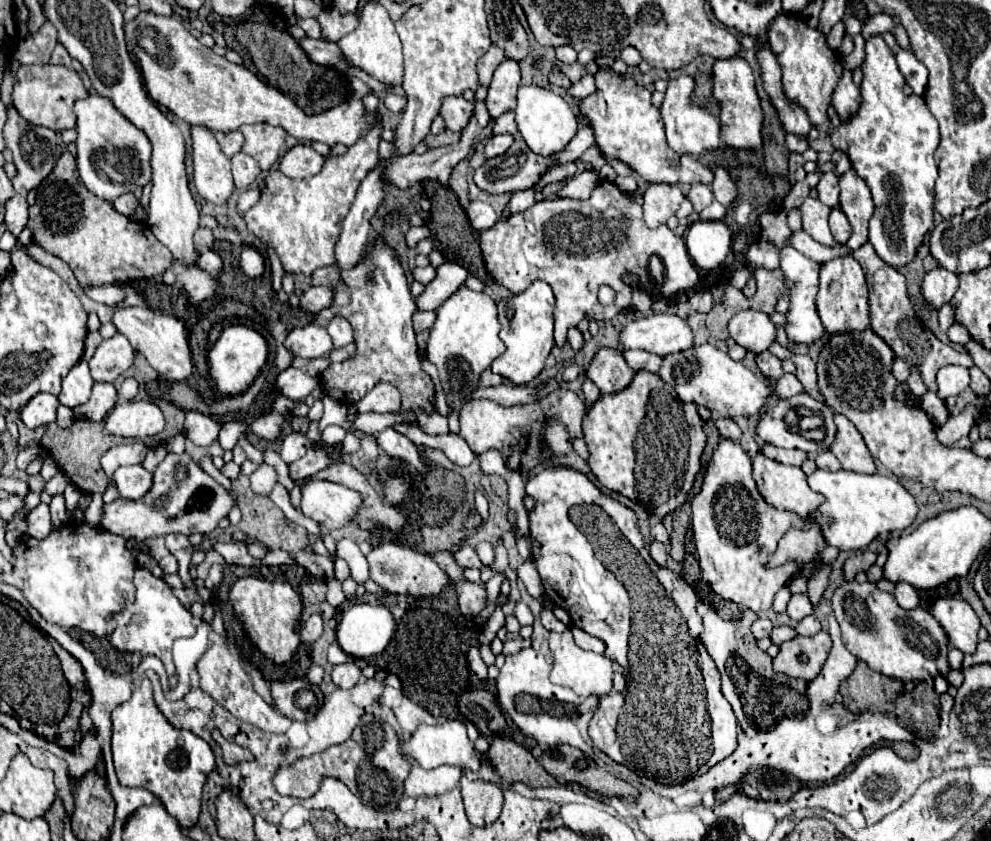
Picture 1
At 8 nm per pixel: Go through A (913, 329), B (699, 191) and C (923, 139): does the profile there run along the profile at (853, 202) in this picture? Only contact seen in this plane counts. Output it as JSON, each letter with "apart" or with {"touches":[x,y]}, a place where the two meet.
{"A":{"touches":[860,245]},"B":"apart","C":{"touches":[871,199]}}

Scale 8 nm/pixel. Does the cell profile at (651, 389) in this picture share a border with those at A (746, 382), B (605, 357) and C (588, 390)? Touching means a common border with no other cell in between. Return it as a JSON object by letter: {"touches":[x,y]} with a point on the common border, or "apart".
{"A":{"touches":[674,392]},"B":{"touches":[620,389]},"C":{"touches":[595,400]}}

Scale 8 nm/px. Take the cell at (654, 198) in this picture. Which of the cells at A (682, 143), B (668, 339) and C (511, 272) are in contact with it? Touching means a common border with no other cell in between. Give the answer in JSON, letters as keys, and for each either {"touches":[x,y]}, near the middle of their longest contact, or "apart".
{"A":"apart","B":"apart","C":{"touches":[645,222]}}

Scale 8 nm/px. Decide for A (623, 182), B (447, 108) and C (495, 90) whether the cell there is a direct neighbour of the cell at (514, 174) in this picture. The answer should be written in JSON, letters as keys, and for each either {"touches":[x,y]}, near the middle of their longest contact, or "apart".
{"A":"apart","B":"apart","C":"apart"}

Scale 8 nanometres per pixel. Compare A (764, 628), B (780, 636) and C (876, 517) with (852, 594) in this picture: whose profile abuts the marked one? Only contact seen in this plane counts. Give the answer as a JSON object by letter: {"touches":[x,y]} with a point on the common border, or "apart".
{"A":"apart","B":"apart","C":"apart"}

